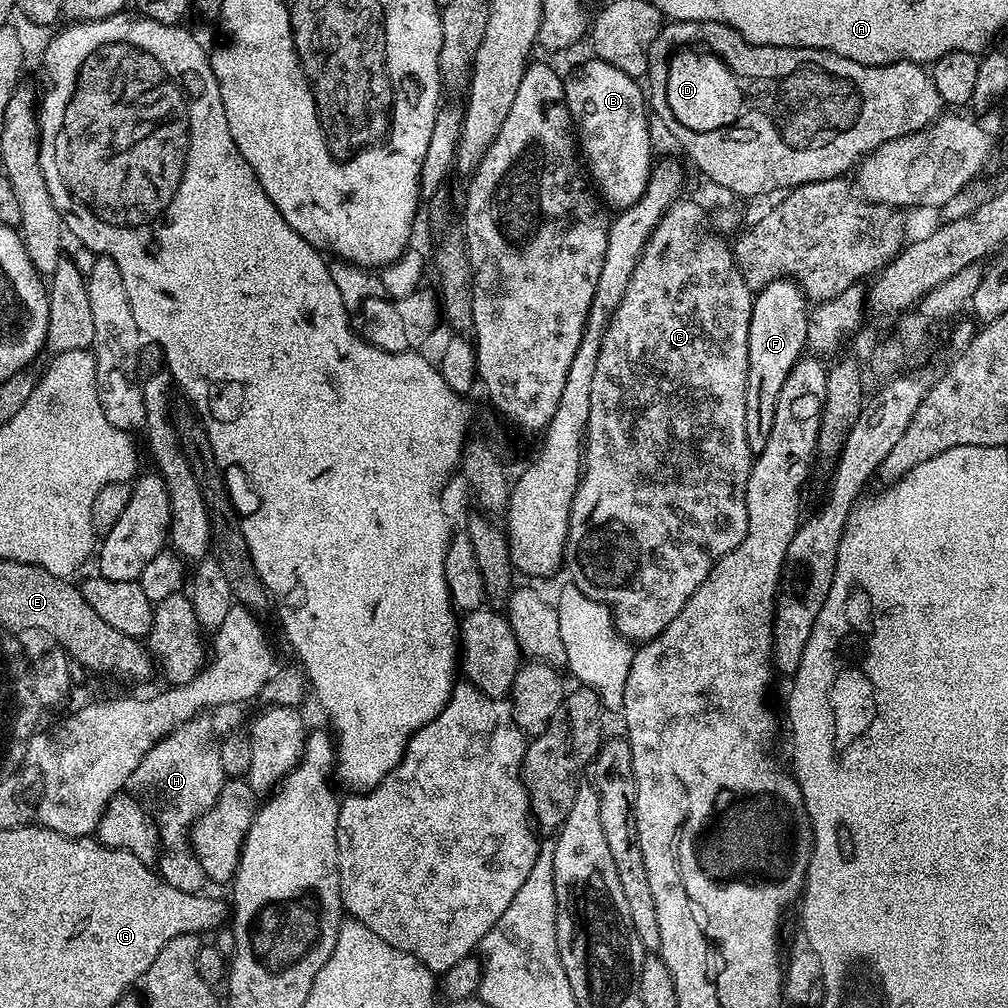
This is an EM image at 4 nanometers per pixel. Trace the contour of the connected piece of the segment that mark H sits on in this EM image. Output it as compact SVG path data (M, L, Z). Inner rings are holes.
M201 714L192 720L188 720L182 726L178 726L170 734L166 734L145 756L142 762L138 762L138 770L134 770L130 781L131 791L137 800L144 805L156 821L156 827L160 829L160 851L162 855L158 860L160 877L174 890L182 890L186 894L200 894L205 891L204 884L209 883L209 878L202 870L198 858L192 853L190 829L199 816L218 798L218 794L224 788L226 779L222 770L222 762L217 745L212 744L212 720L208 714Z

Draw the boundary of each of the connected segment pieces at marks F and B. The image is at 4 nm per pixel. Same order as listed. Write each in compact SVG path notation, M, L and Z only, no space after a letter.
M781 278L755 293L748 335L748 377L746 378L746 438L755 454L766 446L770 426L774 426L774 406L786 374L808 348L808 317L810 301L794 280Z
M595 58L578 65L564 80L566 106L578 133L578 148L587 175L599 199L605 205L613 204L616 210L630 207L642 196L654 163L648 133L650 104L645 89L636 84L637 77L622 74L618 66Z

